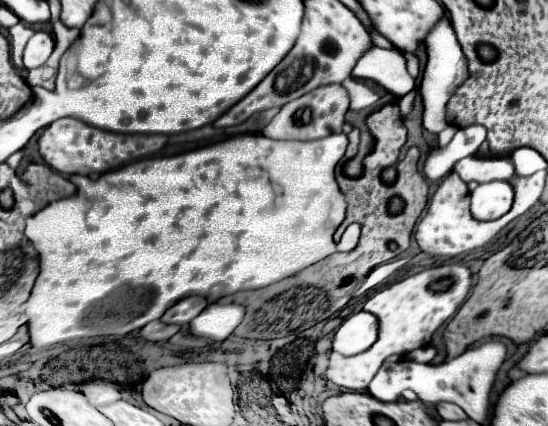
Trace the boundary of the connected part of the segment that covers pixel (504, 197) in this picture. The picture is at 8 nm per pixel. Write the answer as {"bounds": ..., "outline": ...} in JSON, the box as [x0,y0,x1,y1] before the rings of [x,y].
{"bounds":[472,181,514,221],"outline":[[[506,181],[480,183],[472,191],[472,215],[480,221],[498,219],[510,211],[514,199],[512,185]]]}

